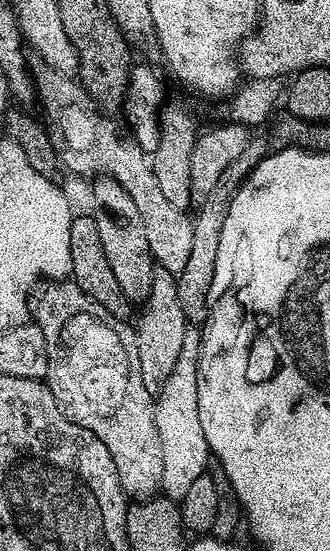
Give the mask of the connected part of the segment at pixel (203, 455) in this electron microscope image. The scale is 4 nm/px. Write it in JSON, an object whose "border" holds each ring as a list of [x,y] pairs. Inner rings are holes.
{"border":[[[186,330],[183,337],[183,350],[179,352],[179,361],[175,361],[175,369],[171,369],[171,377],[167,377],[165,384],[160,387],[153,409],[155,425],[159,429],[159,441],[163,449],[161,491],[173,497],[183,496],[187,493],[187,489],[191,489],[191,484],[200,475],[205,474],[205,466],[211,457],[207,437],[203,437],[203,428],[199,421],[197,365],[200,358],[200,330]]]}

